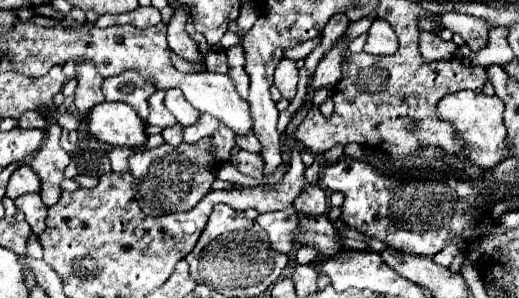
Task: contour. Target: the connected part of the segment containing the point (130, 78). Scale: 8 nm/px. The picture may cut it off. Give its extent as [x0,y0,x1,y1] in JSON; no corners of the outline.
[103,72,155,120]

